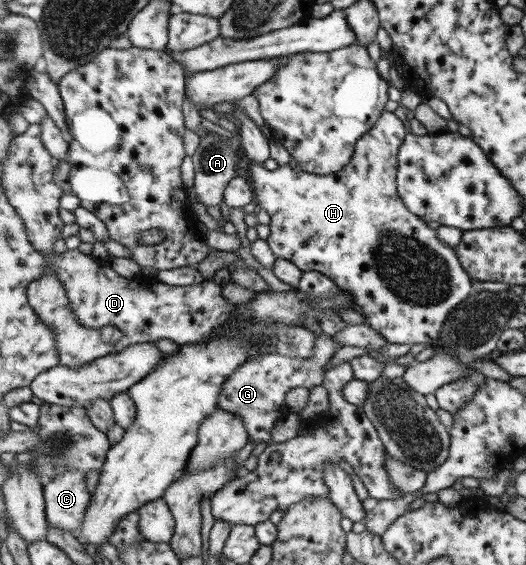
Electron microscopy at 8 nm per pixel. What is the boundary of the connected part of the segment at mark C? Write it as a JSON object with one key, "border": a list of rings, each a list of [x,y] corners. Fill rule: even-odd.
{"border":[[[67,470],[61,476],[55,476],[44,491],[50,525],[78,533],[92,502],[85,474],[79,470]]]}

